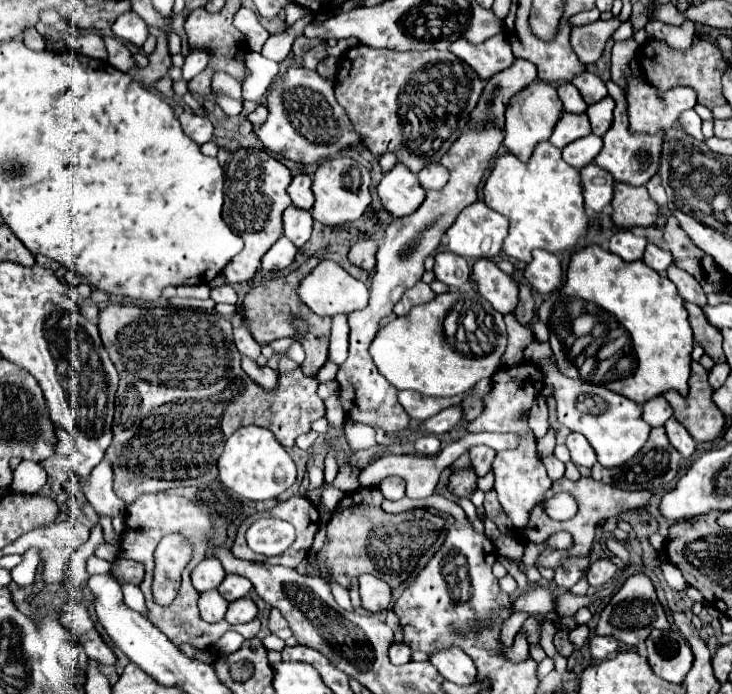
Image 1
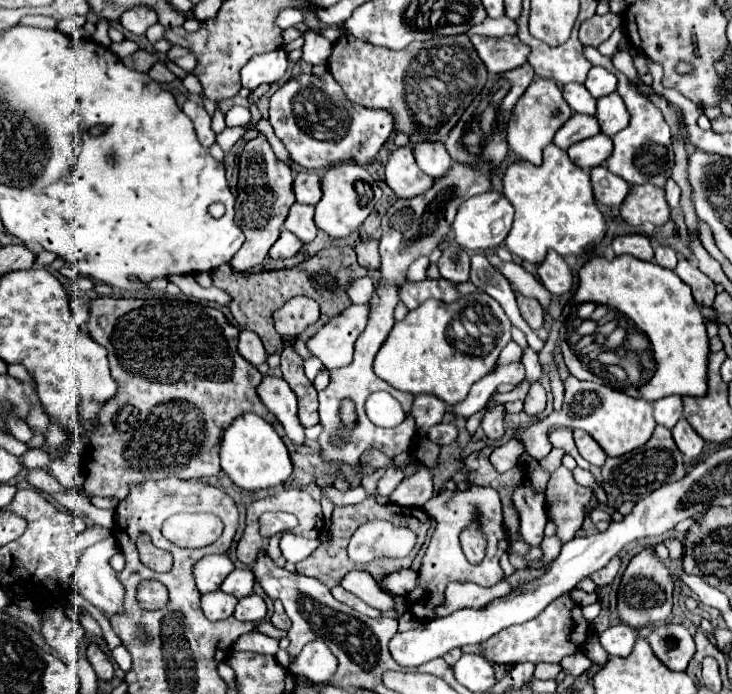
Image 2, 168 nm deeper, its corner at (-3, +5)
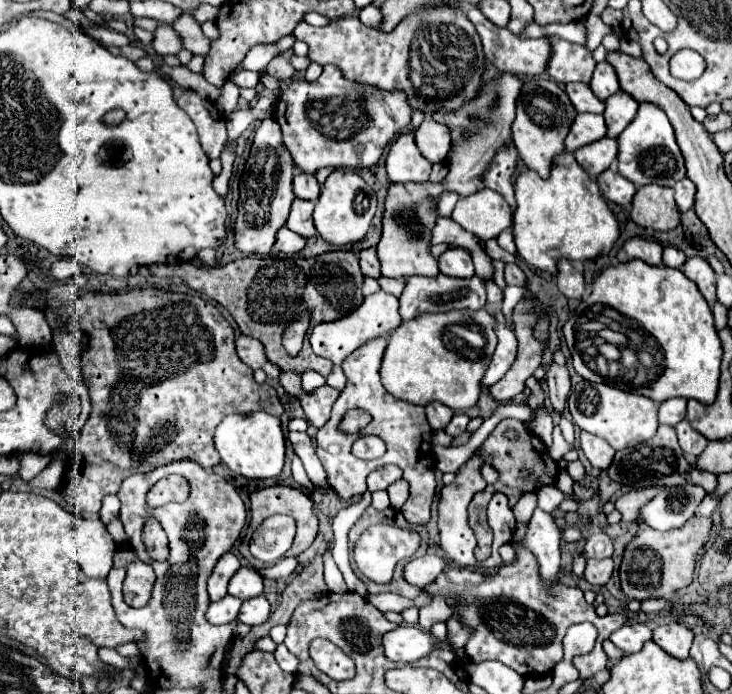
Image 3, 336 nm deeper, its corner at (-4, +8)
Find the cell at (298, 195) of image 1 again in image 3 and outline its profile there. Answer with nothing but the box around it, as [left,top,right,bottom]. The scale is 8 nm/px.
[293,173,319,199]

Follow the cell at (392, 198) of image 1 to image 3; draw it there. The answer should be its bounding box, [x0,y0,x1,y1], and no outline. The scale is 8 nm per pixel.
[387,133,431,183]

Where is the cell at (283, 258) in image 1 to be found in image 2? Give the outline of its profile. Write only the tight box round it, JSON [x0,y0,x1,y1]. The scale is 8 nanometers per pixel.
[270,230,302,260]

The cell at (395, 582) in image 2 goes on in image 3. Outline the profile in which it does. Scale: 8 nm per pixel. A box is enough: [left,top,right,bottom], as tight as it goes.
[403,553,447,589]

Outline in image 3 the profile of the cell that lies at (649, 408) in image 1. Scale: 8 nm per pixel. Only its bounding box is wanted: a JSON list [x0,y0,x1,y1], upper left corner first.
[659,397,687,427]

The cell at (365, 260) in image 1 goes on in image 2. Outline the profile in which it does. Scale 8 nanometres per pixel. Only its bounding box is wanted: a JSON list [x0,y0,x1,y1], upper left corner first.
[356,242,380,270]

